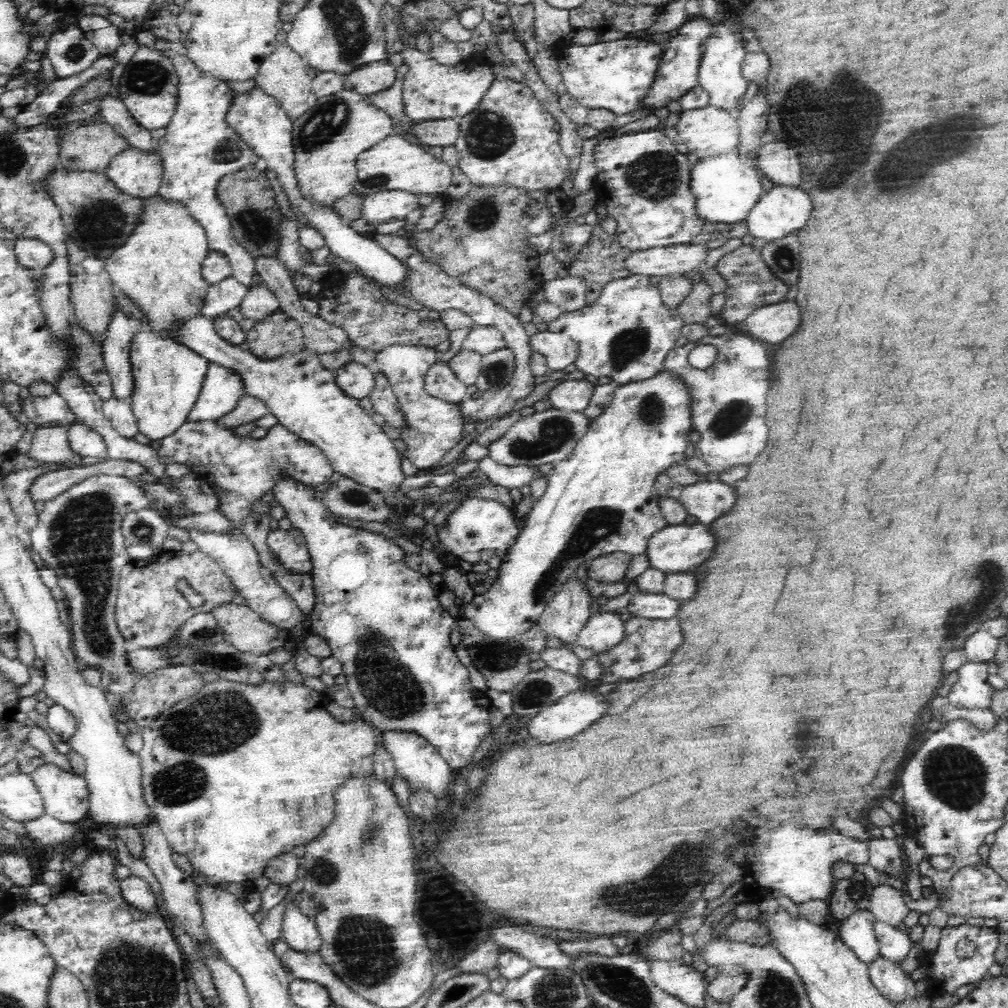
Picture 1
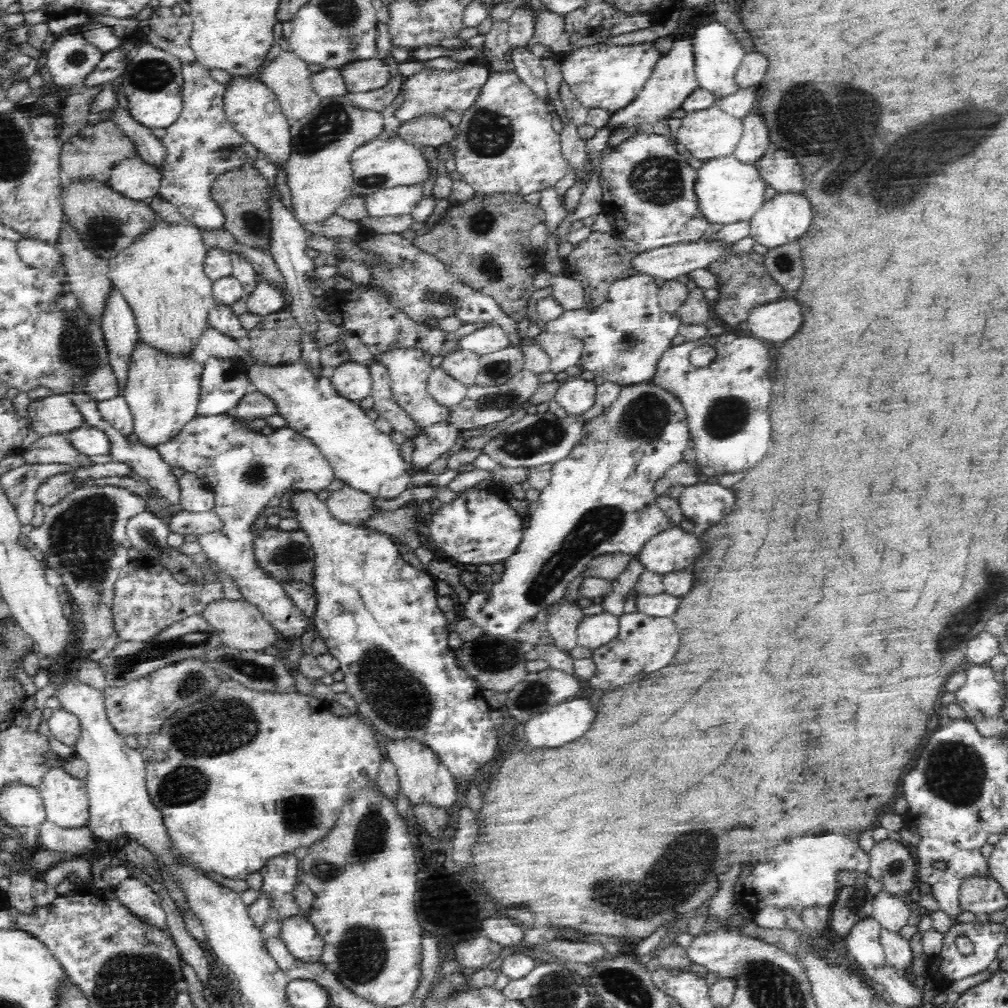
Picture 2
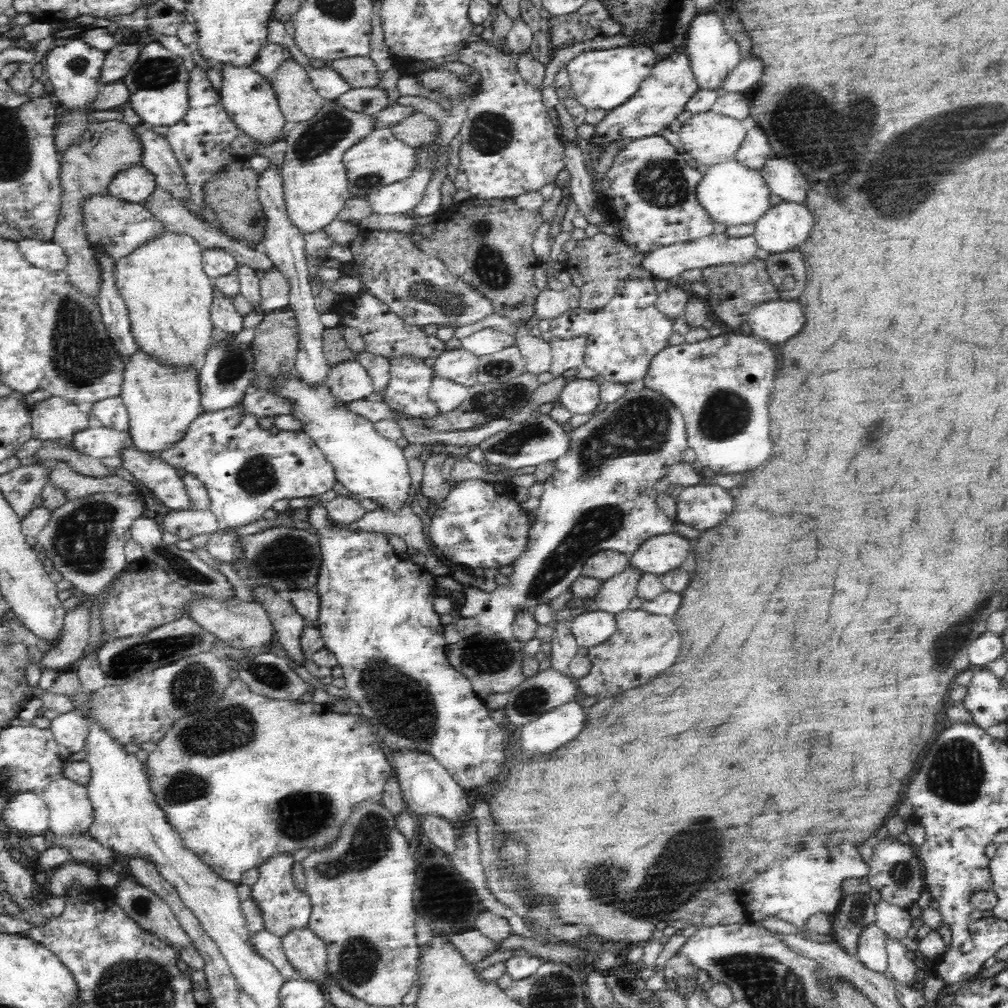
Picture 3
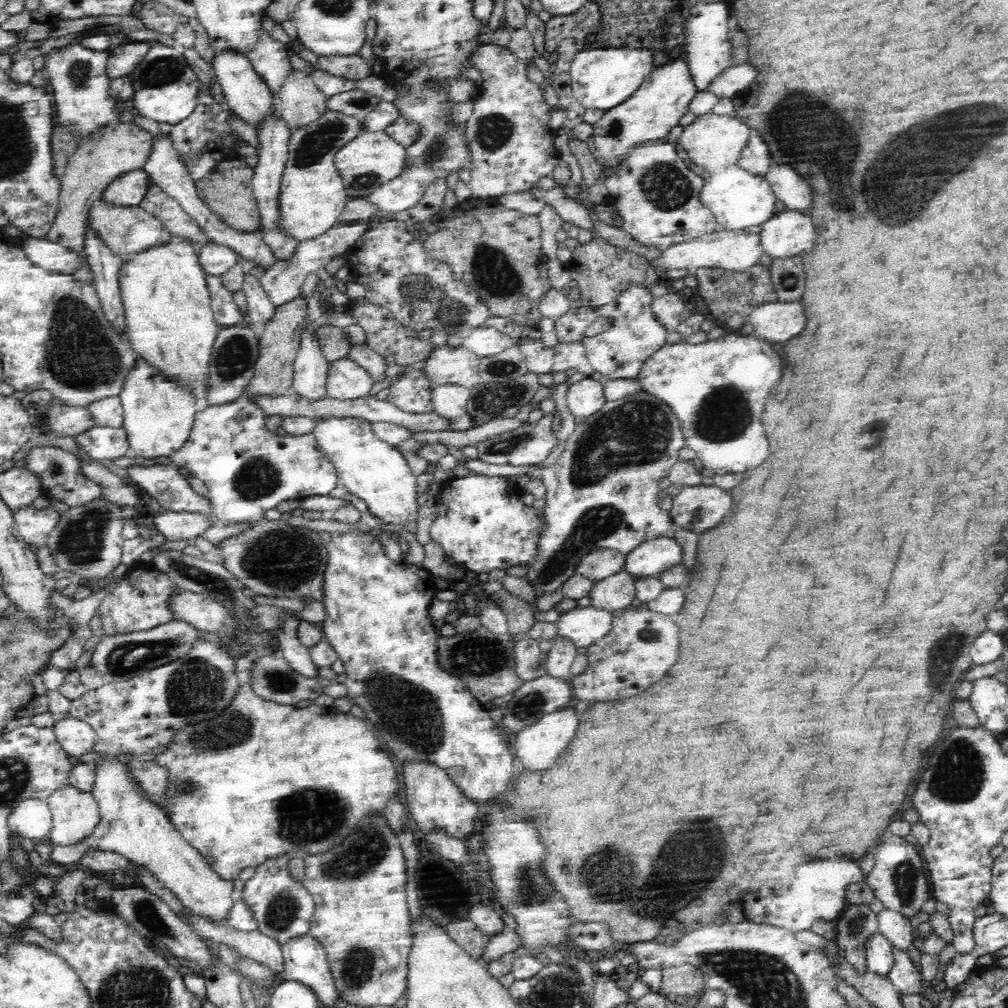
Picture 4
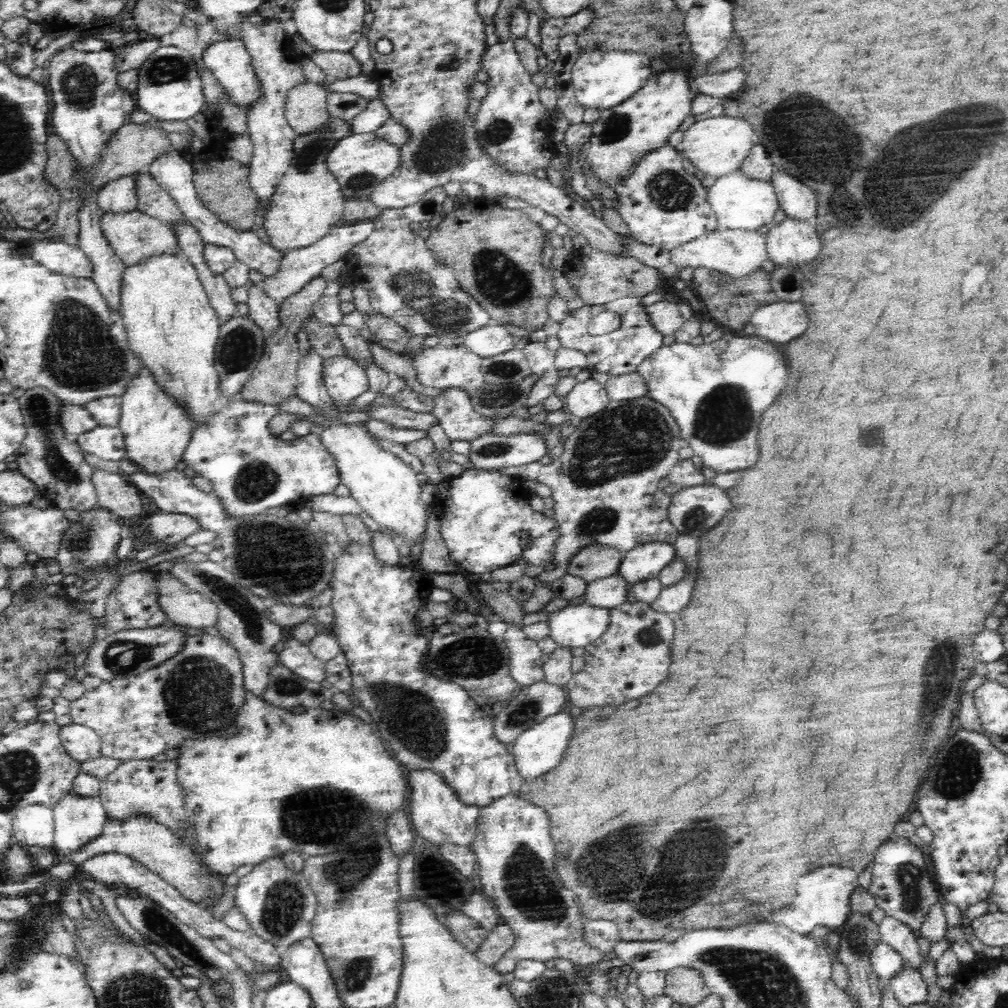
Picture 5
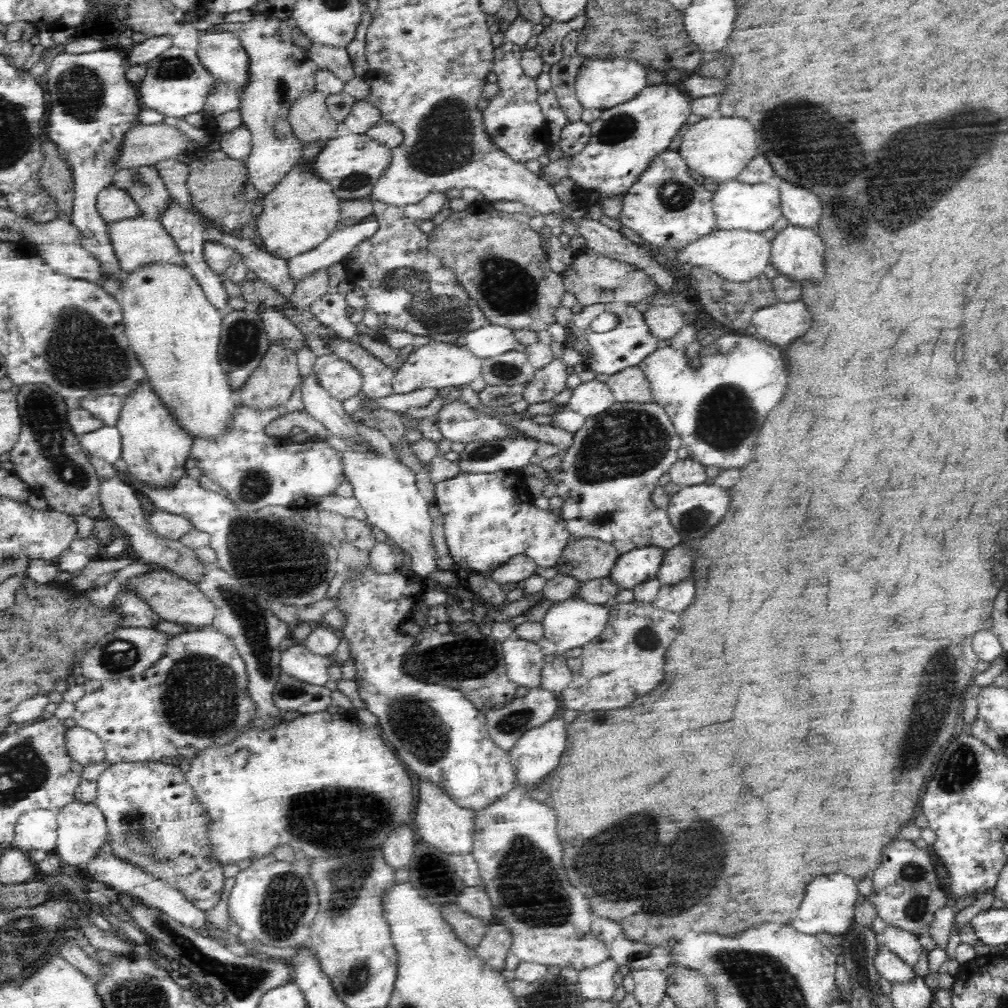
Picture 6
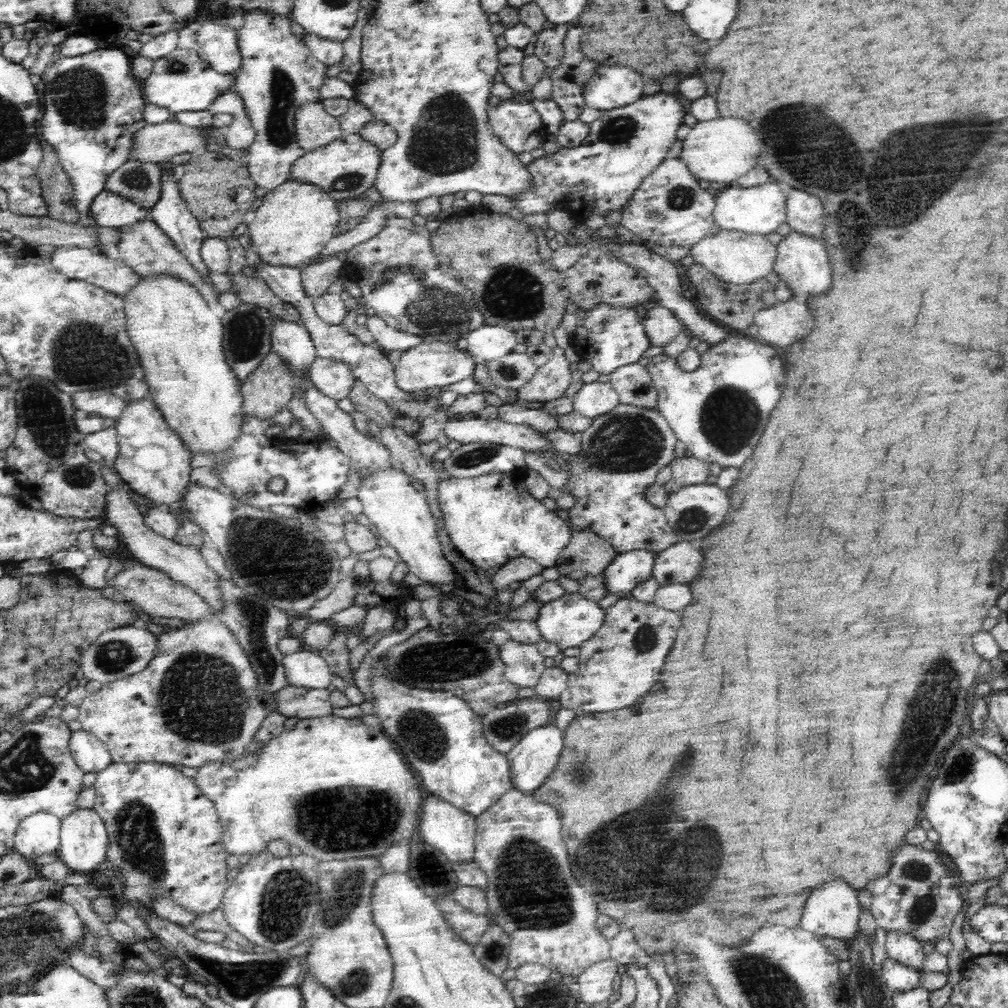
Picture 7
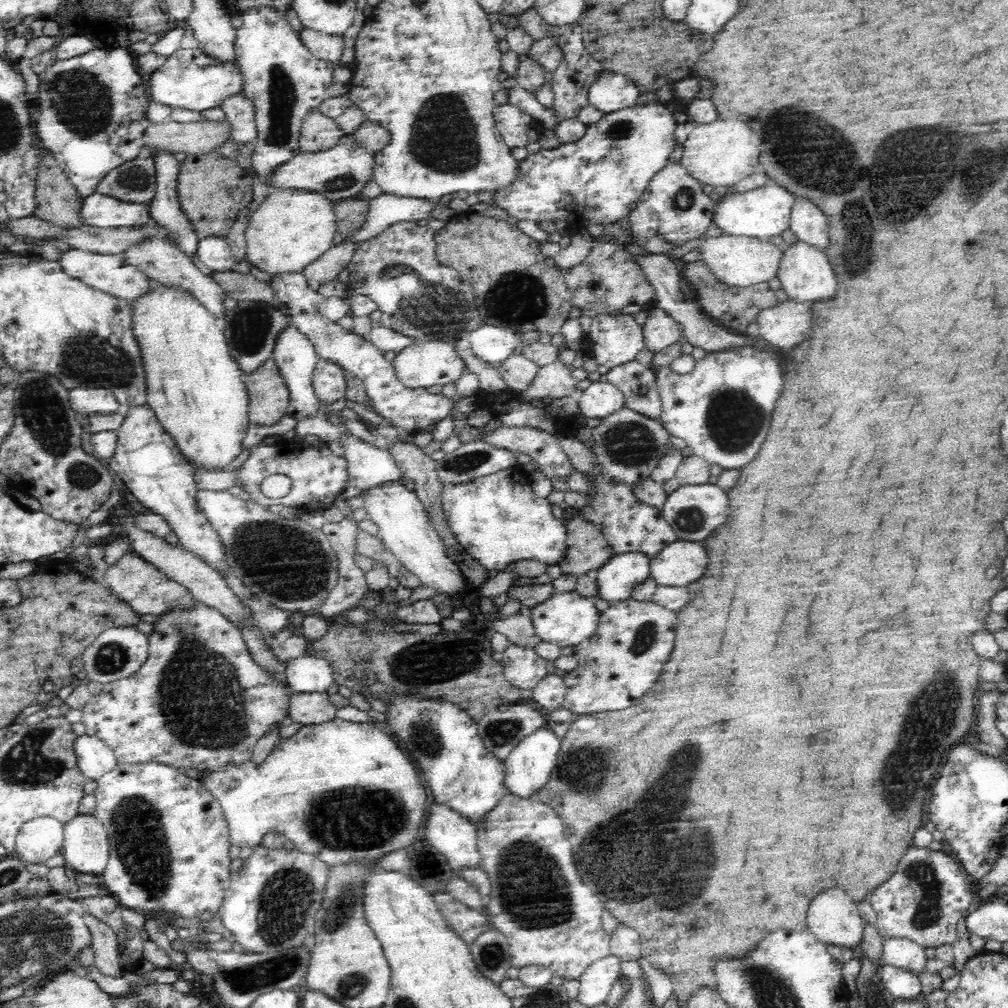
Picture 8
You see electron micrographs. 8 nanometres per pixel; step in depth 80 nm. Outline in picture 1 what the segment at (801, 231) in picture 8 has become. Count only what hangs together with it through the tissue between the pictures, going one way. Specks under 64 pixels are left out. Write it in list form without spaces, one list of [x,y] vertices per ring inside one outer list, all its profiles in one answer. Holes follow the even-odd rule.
[[[768,136],[760,145],[754,165],[773,183],[799,186],[801,182],[798,152],[794,152],[794,148],[782,139]]]

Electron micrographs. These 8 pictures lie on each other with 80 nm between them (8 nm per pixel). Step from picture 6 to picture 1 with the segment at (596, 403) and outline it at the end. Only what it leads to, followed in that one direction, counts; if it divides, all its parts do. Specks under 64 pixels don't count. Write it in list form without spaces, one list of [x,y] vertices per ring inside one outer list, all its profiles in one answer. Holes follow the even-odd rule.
[[[564,380],[562,384],[552,387],[548,394],[548,402],[566,412],[583,412],[590,404],[595,389],[594,384],[583,380]]]

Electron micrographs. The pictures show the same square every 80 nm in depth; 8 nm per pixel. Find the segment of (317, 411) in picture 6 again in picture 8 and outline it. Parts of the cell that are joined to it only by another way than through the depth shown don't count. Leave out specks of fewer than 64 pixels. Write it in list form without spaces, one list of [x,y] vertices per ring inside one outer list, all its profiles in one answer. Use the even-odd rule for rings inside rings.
[[[317,399],[316,411],[318,411],[317,416],[320,419],[323,418],[328,424],[332,424],[332,426],[338,430],[338,434],[340,434],[338,442],[344,447],[344,457],[346,457],[346,460],[348,461],[348,478],[346,479],[341,492],[343,497],[351,499],[354,496],[360,495],[364,489],[367,489],[372,485],[379,485],[388,479],[400,477],[400,471],[392,458],[391,453],[388,452],[388,450],[384,450],[384,448],[378,448],[378,446],[374,446],[374,444],[364,442],[364,440],[358,438],[358,436],[354,436],[354,434],[348,430],[344,416],[342,416],[339,411],[332,411],[330,402]]]

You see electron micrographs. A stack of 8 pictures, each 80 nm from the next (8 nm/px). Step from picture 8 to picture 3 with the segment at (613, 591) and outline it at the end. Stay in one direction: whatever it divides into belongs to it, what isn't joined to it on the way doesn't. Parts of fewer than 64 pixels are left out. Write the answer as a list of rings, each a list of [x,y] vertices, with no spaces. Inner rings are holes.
[[[673,532],[649,538],[631,555],[630,564],[643,573],[663,575],[680,568],[692,552],[690,540]]]

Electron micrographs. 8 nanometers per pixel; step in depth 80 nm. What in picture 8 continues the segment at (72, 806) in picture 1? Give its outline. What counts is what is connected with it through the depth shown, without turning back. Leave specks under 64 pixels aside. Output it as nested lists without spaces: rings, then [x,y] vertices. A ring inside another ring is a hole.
[[[75,814],[63,824],[60,853],[66,867],[84,874],[103,874],[108,862],[110,843],[107,830],[94,814]]]

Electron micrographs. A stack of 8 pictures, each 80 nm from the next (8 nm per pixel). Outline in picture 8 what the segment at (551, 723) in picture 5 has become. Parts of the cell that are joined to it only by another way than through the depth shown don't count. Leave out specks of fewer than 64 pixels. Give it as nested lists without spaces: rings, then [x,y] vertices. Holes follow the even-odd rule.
[[[548,726],[539,728],[520,740],[504,759],[504,765],[506,765],[504,783],[506,783],[508,791],[524,798],[535,797],[537,790],[548,782],[551,772],[557,764],[560,748],[560,738]]]

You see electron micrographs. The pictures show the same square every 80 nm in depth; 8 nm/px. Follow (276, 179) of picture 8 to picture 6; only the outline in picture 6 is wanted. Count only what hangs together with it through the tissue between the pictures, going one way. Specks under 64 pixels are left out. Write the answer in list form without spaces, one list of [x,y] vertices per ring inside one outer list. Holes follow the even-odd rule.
[[[341,131],[329,140],[314,160],[314,171],[334,186],[334,193],[343,200],[369,199],[375,185],[392,164],[392,148],[382,145],[368,133],[354,134]]]

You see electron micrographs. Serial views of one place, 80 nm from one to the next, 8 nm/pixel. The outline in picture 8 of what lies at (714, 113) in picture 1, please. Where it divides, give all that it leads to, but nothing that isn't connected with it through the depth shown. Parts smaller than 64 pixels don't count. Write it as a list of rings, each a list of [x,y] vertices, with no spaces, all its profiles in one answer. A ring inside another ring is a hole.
[[[720,120],[698,123],[683,142],[681,163],[689,174],[701,185],[726,186],[732,189],[736,183],[759,169],[760,138],[758,134],[740,120]]]

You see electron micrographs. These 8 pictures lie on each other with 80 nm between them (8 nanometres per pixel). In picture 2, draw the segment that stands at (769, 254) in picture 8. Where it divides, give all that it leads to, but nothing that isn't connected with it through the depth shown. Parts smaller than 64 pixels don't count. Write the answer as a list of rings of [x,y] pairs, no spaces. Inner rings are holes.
[[[748,235],[730,245],[720,239],[712,239],[709,241],[699,239],[698,241],[691,243],[678,243],[672,246],[661,246],[660,248],[635,253],[631,258],[631,269],[640,274],[647,274],[654,278],[672,280],[678,278],[678,276],[682,276],[682,274],[688,275],[688,272],[692,272],[692,270],[706,267],[720,257],[726,256],[727,253],[748,254],[748,252],[753,250],[752,247],[754,243],[755,240]]]

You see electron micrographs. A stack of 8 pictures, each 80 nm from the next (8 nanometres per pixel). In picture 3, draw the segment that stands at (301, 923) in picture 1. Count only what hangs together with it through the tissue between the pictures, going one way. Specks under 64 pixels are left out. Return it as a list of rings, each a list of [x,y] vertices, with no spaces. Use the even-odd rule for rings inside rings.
[[[293,927],[288,930],[288,934],[281,936],[284,952],[288,957],[288,962],[292,963],[298,971],[302,971],[302,975],[308,977],[308,981],[318,983],[323,992],[327,995],[324,989],[323,980],[327,977],[327,948],[325,942],[318,937],[309,927]]]

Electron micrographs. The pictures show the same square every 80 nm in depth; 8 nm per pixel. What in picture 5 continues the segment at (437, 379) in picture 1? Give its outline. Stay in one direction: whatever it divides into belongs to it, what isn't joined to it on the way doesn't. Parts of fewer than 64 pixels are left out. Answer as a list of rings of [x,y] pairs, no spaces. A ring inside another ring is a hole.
[[[446,388],[433,400],[432,413],[440,420],[440,426],[450,441],[471,442],[480,436],[490,434],[492,422],[474,413],[466,390]]]

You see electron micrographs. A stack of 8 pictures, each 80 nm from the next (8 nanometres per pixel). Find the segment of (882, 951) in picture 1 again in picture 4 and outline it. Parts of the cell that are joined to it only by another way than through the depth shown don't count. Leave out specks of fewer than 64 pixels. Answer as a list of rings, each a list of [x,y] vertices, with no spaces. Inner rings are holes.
[[[891,945],[891,949],[893,963],[887,977],[901,994],[920,994],[923,977],[916,964],[904,949],[894,945]]]

